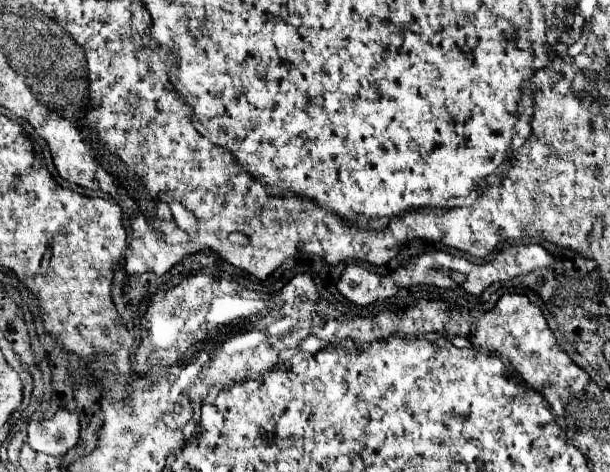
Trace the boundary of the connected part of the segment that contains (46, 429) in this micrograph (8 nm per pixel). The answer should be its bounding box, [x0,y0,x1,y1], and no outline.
[28,409,80,456]

